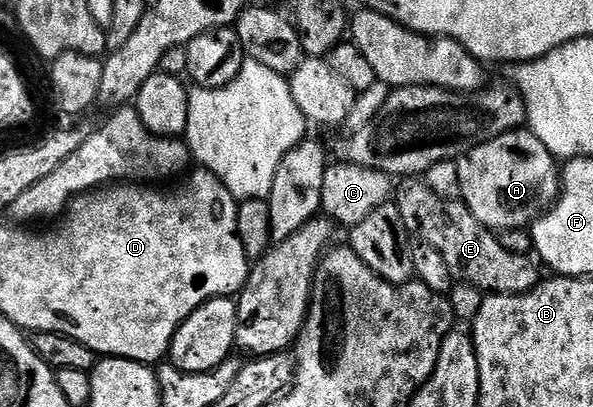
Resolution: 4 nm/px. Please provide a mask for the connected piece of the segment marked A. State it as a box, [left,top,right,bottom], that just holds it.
[458,130,561,233]

